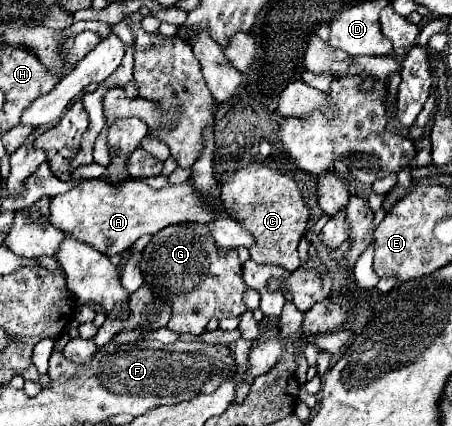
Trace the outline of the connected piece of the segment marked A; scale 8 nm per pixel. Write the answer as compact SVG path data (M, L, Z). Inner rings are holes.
M84 178L66 194L50 198L48 220L62 232L72 234L76 240L96 248L106 256L112 256L128 250L144 234L156 234L158 230L180 222L204 224L212 220L214 214L216 212L212 208L196 204L196 188L192 188L188 182L154 190L142 180L126 180L126 184L116 186L100 178Z

